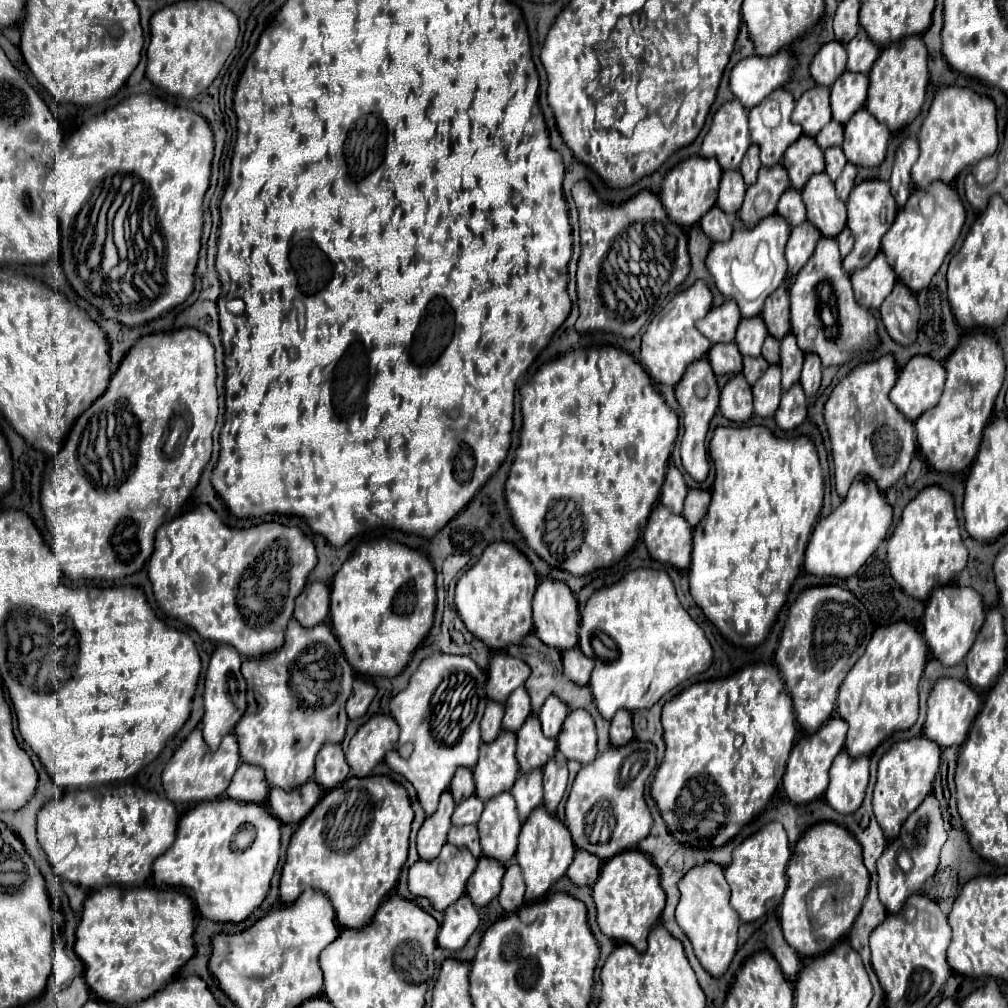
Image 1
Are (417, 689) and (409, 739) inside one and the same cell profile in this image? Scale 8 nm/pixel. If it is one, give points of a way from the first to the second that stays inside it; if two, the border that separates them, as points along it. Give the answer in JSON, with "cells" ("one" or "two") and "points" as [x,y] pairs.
{"cells":"one","points":[[407,710]]}

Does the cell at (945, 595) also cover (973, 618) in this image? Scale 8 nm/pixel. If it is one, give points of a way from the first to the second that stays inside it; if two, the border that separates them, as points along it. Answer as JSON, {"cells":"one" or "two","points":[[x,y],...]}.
{"cells":"one","points":[[951,617]]}

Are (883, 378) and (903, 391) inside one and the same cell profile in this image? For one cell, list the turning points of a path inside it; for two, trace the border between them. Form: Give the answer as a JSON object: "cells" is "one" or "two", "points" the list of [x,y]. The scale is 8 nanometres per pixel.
{"cells":"two","points":[[898,372],[898,379],[892,390],[890,390],[889,397],[892,404],[910,422],[915,423]]}

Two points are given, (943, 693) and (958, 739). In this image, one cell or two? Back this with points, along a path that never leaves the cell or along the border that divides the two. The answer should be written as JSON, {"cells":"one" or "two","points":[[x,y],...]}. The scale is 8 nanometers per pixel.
{"cells":"one","points":[[952,715]]}

